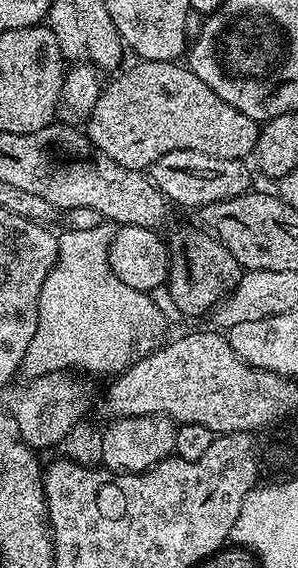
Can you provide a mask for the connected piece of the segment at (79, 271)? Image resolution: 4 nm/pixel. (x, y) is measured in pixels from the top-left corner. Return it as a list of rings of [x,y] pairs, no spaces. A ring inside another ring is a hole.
[[[102,221],[91,229],[65,229],[65,232],[57,235],[57,260],[51,273],[47,273],[47,281],[43,281],[35,337],[31,345],[27,345],[27,353],[21,362],[21,371],[29,374],[30,380],[38,379],[40,375],[77,371],[90,371],[93,375],[105,375],[111,371],[119,373],[134,362],[138,352],[145,349],[140,347],[160,337],[165,319],[153,300],[154,296],[131,289],[131,285],[123,285],[123,281],[119,281],[115,275],[115,269],[111,269],[109,246],[114,234],[114,228]]]

